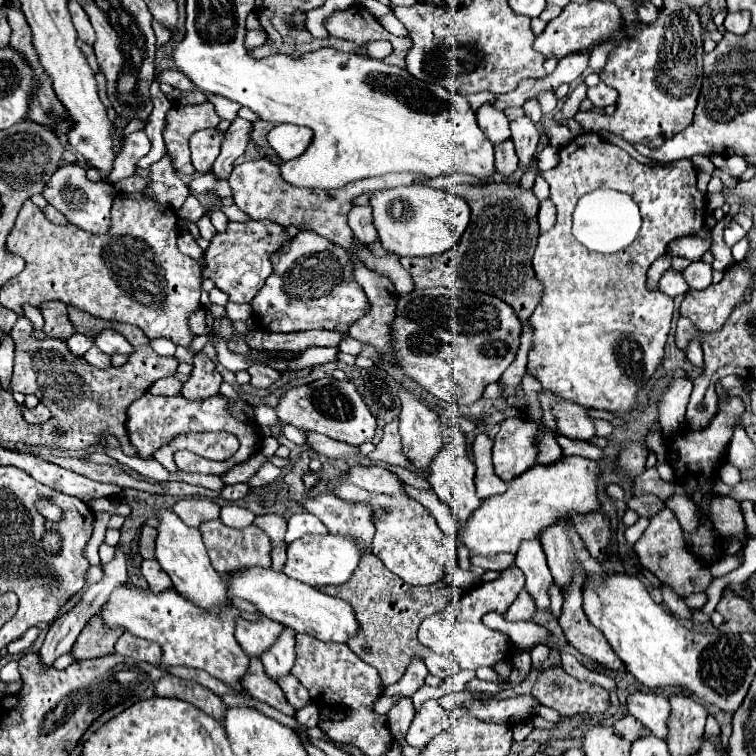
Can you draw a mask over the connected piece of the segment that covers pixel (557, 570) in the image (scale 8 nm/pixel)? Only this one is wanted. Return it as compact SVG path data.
M569 520L555 522L553 526L545 528L539 536L541 546L547 554L547 566L555 578L555 584L563 590L571 582L571 564L579 560L585 566L585 574L605 574L603 564L593 560L583 546L577 530L569 526Z

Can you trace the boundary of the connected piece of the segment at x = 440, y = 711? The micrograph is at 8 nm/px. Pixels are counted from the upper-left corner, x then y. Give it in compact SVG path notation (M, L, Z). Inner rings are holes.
M427 700L415 714L405 740L407 744L423 750L439 732L449 728L449 724L449 710L443 708L437 700Z

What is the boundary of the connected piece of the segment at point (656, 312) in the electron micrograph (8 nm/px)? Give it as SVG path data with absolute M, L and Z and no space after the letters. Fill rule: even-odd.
M581 134L559 150L559 164L541 172L541 176L551 186L549 200L557 208L557 222L551 230L539 234L533 256L535 278L541 282L543 292L537 312L527 320L533 334L527 374L539 380L543 390L551 390L555 396L579 406L625 412L635 406L635 394L643 380L649 380L659 366L673 318L673 300L659 290L649 290L647 270L665 254L665 246L671 240L683 236L711 238L711 228L705 224L705 194L695 186L697 170L689 160L677 160L671 162L671 166L647 166L631 158L625 150L601 140L599 134ZM601 186L625 192L633 198L633 244L615 254L589 252L571 234L571 214L577 200Z

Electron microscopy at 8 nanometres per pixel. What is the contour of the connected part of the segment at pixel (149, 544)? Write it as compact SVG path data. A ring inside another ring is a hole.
M143 526L139 530L139 536L137 536L137 548L139 548L139 554L143 558L155 558L153 554L153 542L155 542L155 528L151 526Z

